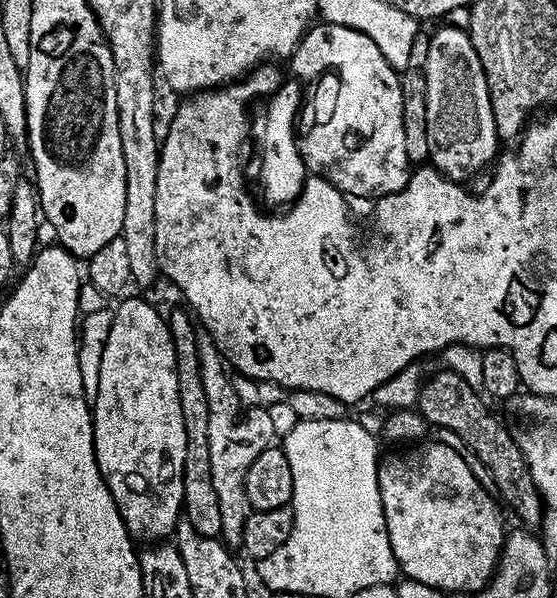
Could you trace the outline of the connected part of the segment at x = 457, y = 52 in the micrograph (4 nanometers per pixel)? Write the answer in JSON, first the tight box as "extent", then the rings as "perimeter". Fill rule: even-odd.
{"extent":[422,27,500,183],"perimeter":[[[444,27],[431,38],[429,57],[422,67],[428,86],[426,121],[429,160],[448,179],[462,183],[476,169],[486,163],[493,164],[500,153],[492,91],[467,30]]]}

